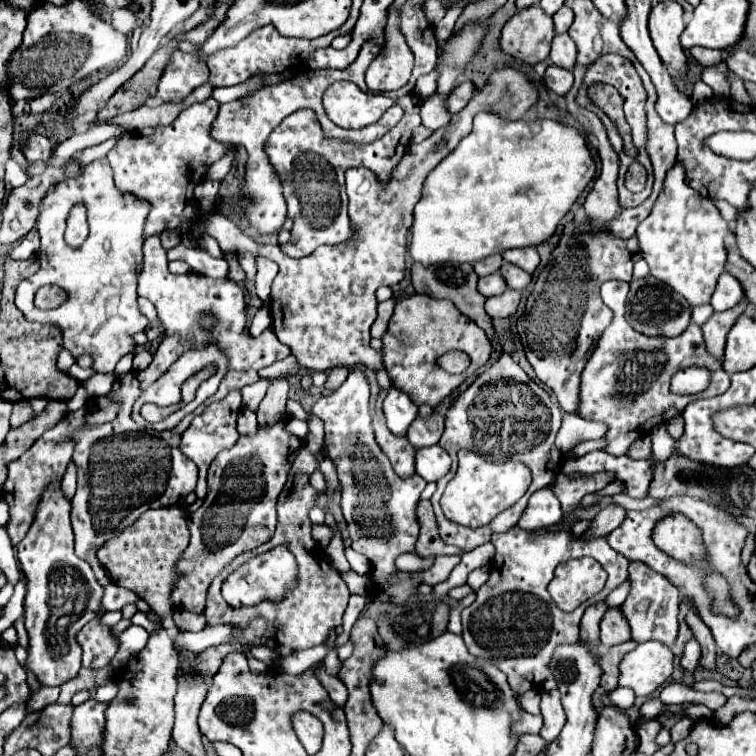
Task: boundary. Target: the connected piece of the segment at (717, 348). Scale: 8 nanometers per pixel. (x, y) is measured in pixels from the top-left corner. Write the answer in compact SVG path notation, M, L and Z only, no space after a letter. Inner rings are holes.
M746 301L738 303L736 307L728 309L728 311L722 311L722 313L714 313L704 325L702 325L702 331L704 331L704 341L706 341L706 351L714 357L718 357L722 361L724 357L724 345L726 345L726 335L728 331L732 329L734 321L744 313L744 309L748 307Z

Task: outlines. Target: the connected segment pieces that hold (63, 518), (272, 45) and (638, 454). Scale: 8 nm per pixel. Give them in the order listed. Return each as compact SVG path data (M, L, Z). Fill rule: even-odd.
M50 485L36 511L36 521L32 523L30 531L26 537L18 543L16 547L18 559L22 565L22 573L28 579L28 593L26 593L26 603L24 603L24 617L26 617L26 631L30 637L30 647L28 647L28 667L32 673L38 677L42 685L62 685L70 681L72 677L78 675L80 663L82 663L82 649L76 641L78 631L92 621L98 615L98 609L102 607L102 593L104 587L98 585L98 579L94 577L94 571L90 569L90 563L82 561L74 553L74 533L70 525L70 501L62 495L60 485Z
M264 25L256 29L252 35L248 35L244 41L240 41L236 47L222 49L214 53L212 57L208 57L206 61L210 69L208 83L212 87L230 87L230 85L244 83L254 73L282 73L288 67L294 67L306 61L312 49L318 49L314 41L306 41L298 37L284 37L274 29L274 25Z
M646 435L638 441L634 441L634 445L628 451L628 457L642 459L642 457L650 457L650 453L652 453L652 443L650 443L650 435Z

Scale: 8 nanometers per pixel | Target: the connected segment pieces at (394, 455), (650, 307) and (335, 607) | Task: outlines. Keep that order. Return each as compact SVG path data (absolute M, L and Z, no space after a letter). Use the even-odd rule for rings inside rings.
M382 389L378 393L378 399L376 399L376 409L374 409L374 417L372 417L374 437L376 437L376 443L380 445L380 449L386 453L386 457L392 461L396 475L406 479L406 477L412 477L416 473L416 469L414 469L416 449L408 443L406 437L396 437L388 431L386 419L382 413L382 401L386 399L386 395L388 395L388 391Z
M652 275L644 279L632 279L628 301L626 301L626 321L632 325L634 331L646 337L678 337L686 331L690 323L692 307L684 297L674 293L662 281L656 281Z
M304 447L298 453L294 465L290 467L290 477L288 477L280 497L278 497L276 504L278 525L272 539L254 550L245 552L235 558L210 583L208 601L206 601L206 609L204 609L204 615L208 617L208 625L218 625L218 623L242 625L242 635L244 635L244 639L246 639L246 643L250 647L268 645L268 647L280 649L280 651L282 649L300 651L300 649L308 649L308 647L324 643L324 639L328 637L330 629L342 625L342 613L344 613L344 609L348 605L350 591L348 591L344 579L338 575L338 571L332 565L328 565L328 559L326 559L324 551L312 539L312 521L308 517L308 511L324 495L324 491L314 489L310 485L310 481L308 481L316 467L318 467L316 457L310 451L306 451L306 447ZM282 543L290 543L288 547L298 559L300 585L294 591L290 591L284 597L284 601L280 601L280 603L262 601L258 605L242 607L242 609L234 609L230 605L226 605L226 601L222 599L222 593L220 593L220 585L228 577L228 573L234 571L235 568L238 568L252 557L268 552L270 549L282 545Z

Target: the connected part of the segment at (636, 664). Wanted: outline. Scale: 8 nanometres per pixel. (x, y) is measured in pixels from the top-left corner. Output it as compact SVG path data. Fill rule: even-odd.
M660 641L640 643L620 663L620 687L630 687L638 697L652 695L674 671L674 653Z

